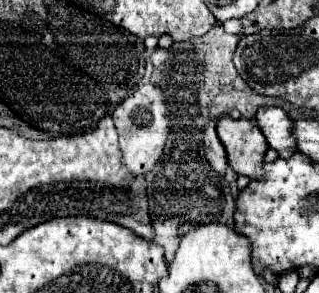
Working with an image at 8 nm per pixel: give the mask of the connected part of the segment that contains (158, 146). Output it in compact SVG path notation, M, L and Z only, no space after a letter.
M154 83L140 85L130 97L126 97L114 109L112 119L114 119L114 125L120 135L120 149L122 149L124 165L128 165L132 175L148 173L154 167L154 163L160 159L166 137L170 133L170 111L168 111L162 89Z

